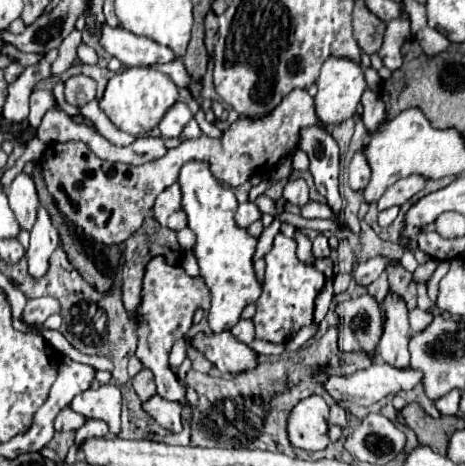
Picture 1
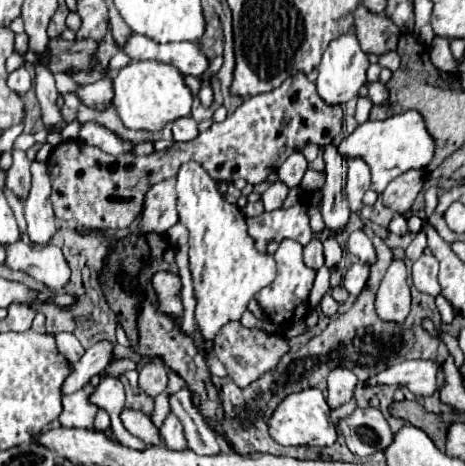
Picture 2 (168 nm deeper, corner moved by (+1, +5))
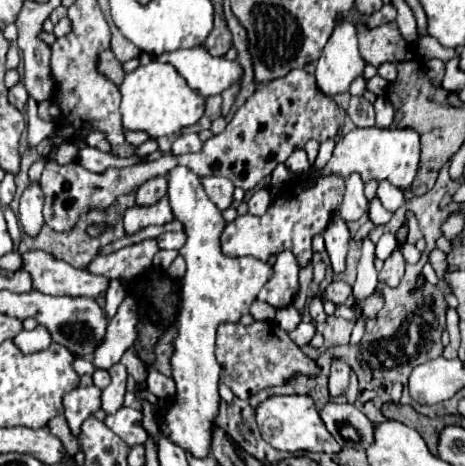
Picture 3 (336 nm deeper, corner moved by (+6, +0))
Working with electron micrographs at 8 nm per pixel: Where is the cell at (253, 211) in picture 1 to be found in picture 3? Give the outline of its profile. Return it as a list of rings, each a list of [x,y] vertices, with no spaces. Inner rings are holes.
[[[258,189],[248,201],[250,215],[264,215],[268,207],[270,207],[270,191],[268,189]]]

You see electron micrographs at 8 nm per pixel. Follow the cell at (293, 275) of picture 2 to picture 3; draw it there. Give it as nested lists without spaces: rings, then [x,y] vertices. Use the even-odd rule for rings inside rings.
[[[282,251],[274,263],[274,275],[272,279],[262,287],[258,293],[258,299],[282,309],[292,305],[292,301],[298,295],[298,263],[292,251]]]

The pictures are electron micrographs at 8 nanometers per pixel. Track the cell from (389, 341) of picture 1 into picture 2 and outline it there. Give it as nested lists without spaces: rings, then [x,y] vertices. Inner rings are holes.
[[[393,260],[377,292],[375,308],[379,318],[391,322],[403,322],[409,314],[409,286],[407,286],[407,268],[403,260]]]

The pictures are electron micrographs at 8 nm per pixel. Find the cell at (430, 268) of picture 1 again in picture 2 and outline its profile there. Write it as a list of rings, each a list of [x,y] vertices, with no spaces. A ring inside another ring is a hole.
[[[422,254],[412,266],[411,276],[413,285],[419,292],[439,296],[441,286],[438,282],[439,263],[432,254]]]

